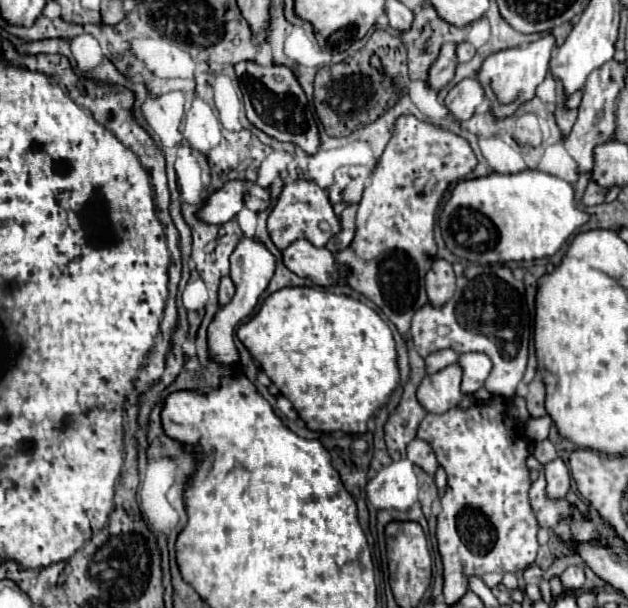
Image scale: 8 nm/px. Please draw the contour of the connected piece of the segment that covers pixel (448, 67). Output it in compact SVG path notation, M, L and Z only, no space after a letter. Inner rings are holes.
M446 43L440 51L440 57L438 61L432 65L430 69L430 79L428 79L428 85L434 87L434 89L442 89L448 81L454 79L456 75L456 65L458 65L458 59L456 59L456 43Z

